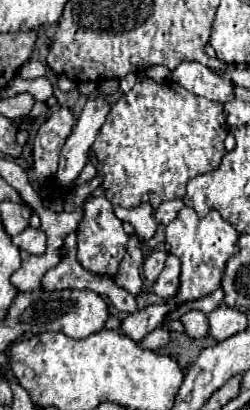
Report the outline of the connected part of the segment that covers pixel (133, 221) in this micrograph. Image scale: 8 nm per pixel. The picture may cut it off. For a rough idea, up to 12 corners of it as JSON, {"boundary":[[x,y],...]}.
{"boundary":[[150,203],[132,209],[114,207],[116,217],[128,221],[140,241],[156,233]]}

